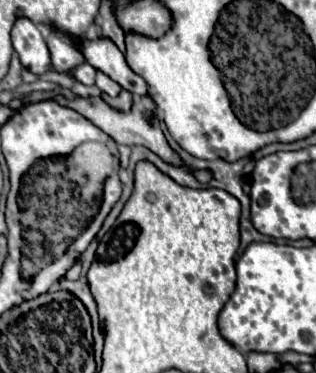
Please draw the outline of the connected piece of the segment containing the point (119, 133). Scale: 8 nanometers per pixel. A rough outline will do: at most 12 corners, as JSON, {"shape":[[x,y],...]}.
{"shape":[[148,95],[128,113],[100,97],[56,97],[120,145],[142,145],[184,165],[168,145]]}

